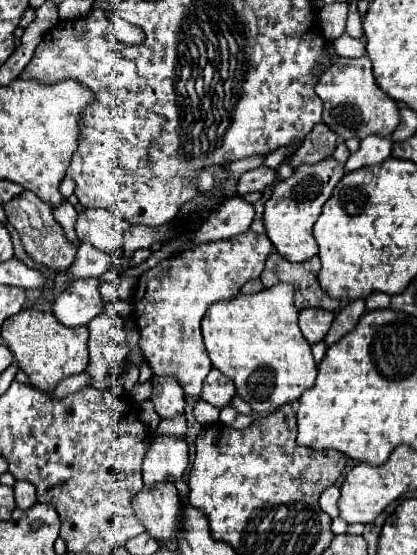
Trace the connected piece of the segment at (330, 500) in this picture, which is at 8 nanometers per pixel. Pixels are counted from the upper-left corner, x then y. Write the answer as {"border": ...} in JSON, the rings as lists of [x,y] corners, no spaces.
{"border":[[[329,486],[321,492],[321,498],[319,498],[319,506],[325,514],[329,514],[331,518],[337,518],[339,516],[339,510],[337,510],[337,500],[339,500],[339,488],[337,486]]]}

